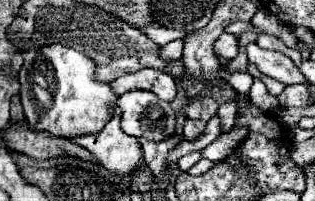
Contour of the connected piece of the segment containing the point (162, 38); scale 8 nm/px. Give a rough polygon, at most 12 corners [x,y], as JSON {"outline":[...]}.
{"outline":[[154,24],[144,26],[145,34],[159,46],[183,39],[184,30]]}

